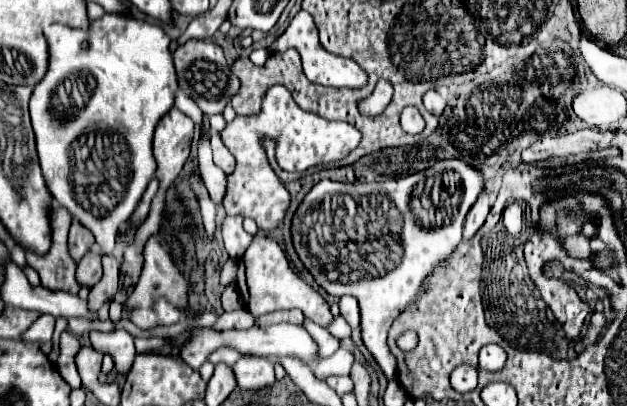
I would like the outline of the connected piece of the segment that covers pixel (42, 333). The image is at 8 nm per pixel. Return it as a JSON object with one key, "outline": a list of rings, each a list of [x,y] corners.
{"outline":[[[42,315],[42,317],[22,335],[22,341],[42,341],[42,343],[44,343],[44,341],[50,341],[50,339],[52,339],[52,331],[54,331],[54,317]]]}

